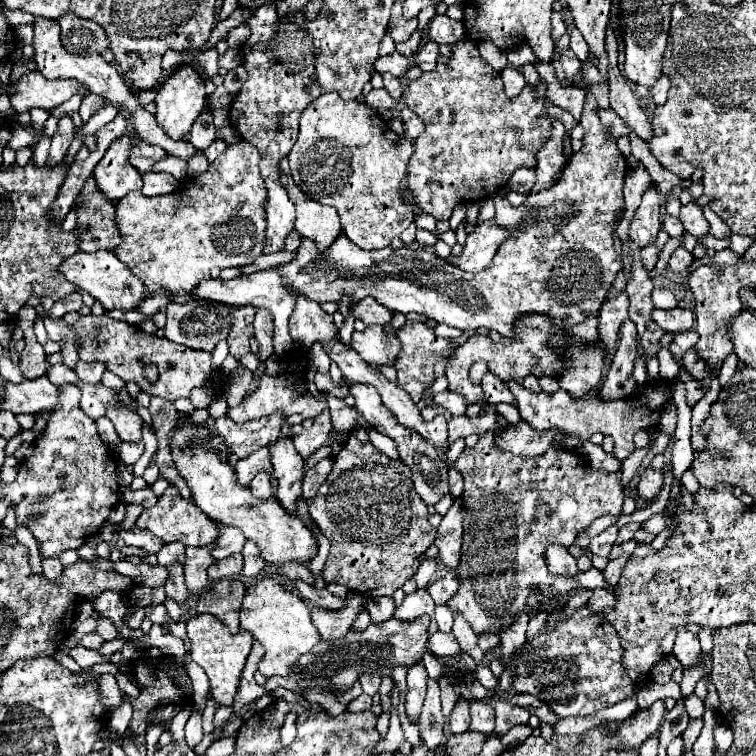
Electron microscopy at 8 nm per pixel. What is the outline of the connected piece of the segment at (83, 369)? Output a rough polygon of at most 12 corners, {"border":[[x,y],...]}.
{"border":[[78,361],[74,371],[82,383],[100,383],[104,363]]}

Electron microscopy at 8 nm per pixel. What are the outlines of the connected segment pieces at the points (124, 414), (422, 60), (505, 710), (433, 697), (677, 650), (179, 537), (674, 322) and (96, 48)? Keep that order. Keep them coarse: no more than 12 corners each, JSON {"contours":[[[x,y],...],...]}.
{"contours":[[[108,407],[122,441],[142,439],[142,419],[124,407]],[[428,41],[414,55],[414,65],[424,73],[434,71],[438,45]],[[506,695],[496,697],[496,735],[526,725],[530,713],[510,705]],[[428,679],[420,737],[428,749],[444,741],[438,681]],[[680,629],[674,643],[674,657],[682,667],[700,661],[696,633]],[[168,487],[132,531],[206,547],[218,525]],[[654,309],[650,317],[668,333],[690,331],[694,313]],[[72,11],[58,17],[62,43],[80,43],[82,55],[110,45],[96,21]]]}

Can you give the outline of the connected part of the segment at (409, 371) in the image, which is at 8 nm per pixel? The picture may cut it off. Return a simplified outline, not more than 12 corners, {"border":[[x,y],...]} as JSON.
{"border":[[420,321],[396,331],[400,387],[418,403],[434,383],[434,365],[450,363],[452,339]]}

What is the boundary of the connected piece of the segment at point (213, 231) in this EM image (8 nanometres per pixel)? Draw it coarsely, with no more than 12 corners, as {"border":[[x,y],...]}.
{"border":[[238,141],[172,193],[116,203],[114,255],[174,303],[262,253],[266,185]]}

